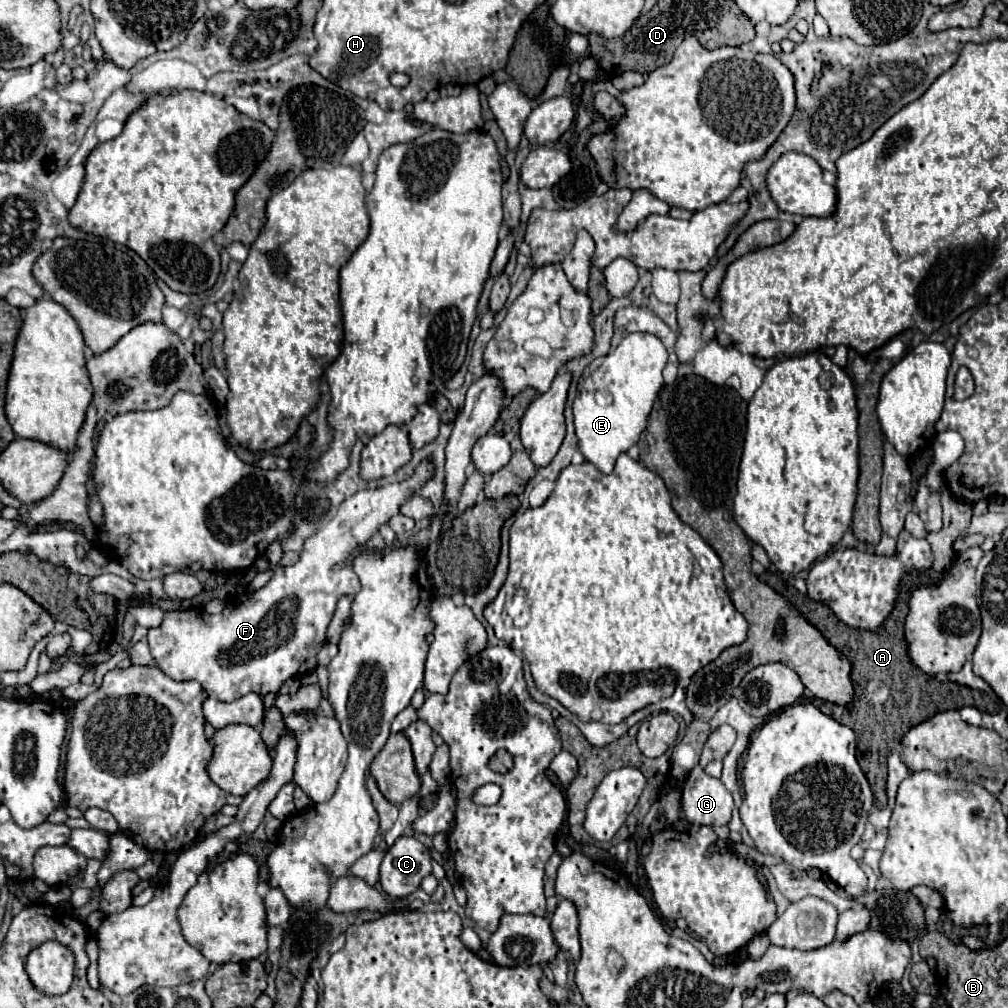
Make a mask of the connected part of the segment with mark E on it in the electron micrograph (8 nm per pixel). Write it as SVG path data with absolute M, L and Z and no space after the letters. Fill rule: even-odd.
M634 333L626 335L612 353L596 357L584 369L572 405L574 427L584 459L594 463L602 473L610 473L616 457L638 443L662 389L662 369L666 361L668 353L656 335Z

